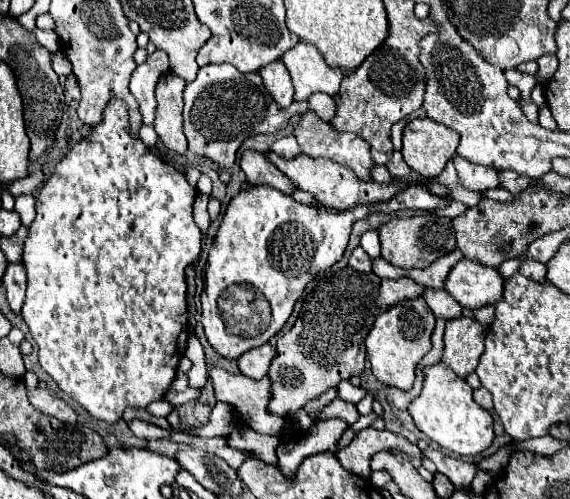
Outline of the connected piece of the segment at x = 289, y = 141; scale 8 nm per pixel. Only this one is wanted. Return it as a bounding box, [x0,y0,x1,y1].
[271,136,303,160]

